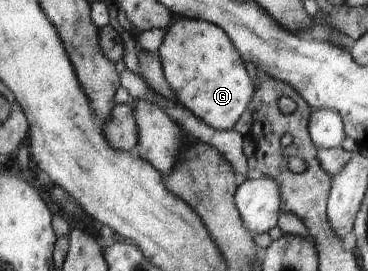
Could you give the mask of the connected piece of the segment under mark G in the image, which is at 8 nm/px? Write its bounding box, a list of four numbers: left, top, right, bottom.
[156,17,256,131]

